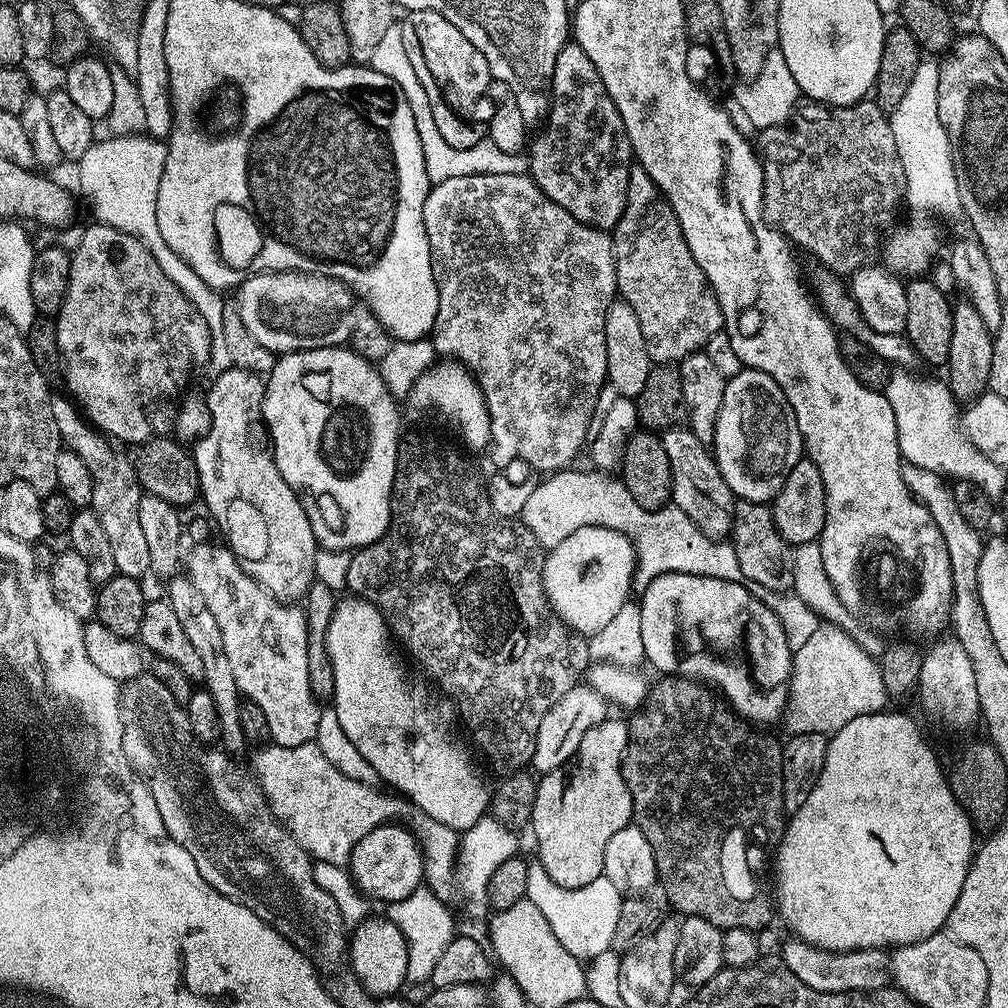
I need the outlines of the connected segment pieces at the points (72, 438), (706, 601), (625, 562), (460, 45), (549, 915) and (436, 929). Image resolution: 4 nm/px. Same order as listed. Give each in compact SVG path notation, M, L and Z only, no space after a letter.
M53 394L50 398L50 410L54 413L54 422L58 422L58 434L63 447L78 454L78 458L82 458L82 462L86 462L86 467L90 469L90 478L94 478L94 498L90 508L98 514L98 520L106 530L117 573L140 580L150 572L150 549L138 519L142 489L136 474L136 464L128 461L129 457L125 454L114 454L113 441L97 431L82 415L81 409L67 395L64 396Z
M666 573L654 578L643 589L642 595L638 607L642 610L644 659L649 665L652 663L664 676L681 676L683 680L699 682L715 690L726 701L727 707L749 725L772 724L779 716L781 719L785 715L794 652L787 642L783 622L770 606L752 596L751 587L741 581Z
M582 526L578 530L574 530L574 534L570 534L570 538L556 541L556 547L551 549L544 558L544 589L548 594L548 601L552 603L552 609L560 615L560 619L578 633L585 637L592 636L598 630L602 630L602 626L608 625L611 620L618 615L618 610L622 610L629 603L628 595L634 592L634 578L636 574L636 550L631 540L620 532L618 529L606 529L604 526Z
M418 10L408 12L402 20L400 29L402 30L402 42L406 45L406 55L410 58L410 63L414 65L414 74L418 74L418 82L429 92L430 106L434 114L434 126L446 142L446 146L454 146L458 150L466 150L479 144L482 139L482 132L476 128L471 128L466 121L460 120L460 116L439 96L436 91L440 88L440 80L444 84L449 84L460 96L481 96L487 93L489 84L492 83L492 71L478 46L454 26L454 22L446 22L442 14L434 10Z
M538 862L529 863L530 878L526 882L528 899L538 906L550 930L554 932L558 942L566 948L570 954L581 962L589 962L596 955L611 949L614 930L618 926L618 910L622 899L620 885L610 882L610 878L604 875L594 878L586 886L577 888L563 888L546 874L546 870Z
M427 886L416 888L406 898L385 907L385 916L398 926L407 940L407 981L410 984L427 983L431 979L439 959L442 958L443 951L446 950L452 939L455 939L454 918L448 908L449 905L440 901Z

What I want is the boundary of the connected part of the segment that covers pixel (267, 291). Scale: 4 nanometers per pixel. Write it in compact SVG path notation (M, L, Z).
M260 272L238 289L238 303L246 330L277 354L311 348L334 348L351 341L354 306L358 303L349 285L317 272Z

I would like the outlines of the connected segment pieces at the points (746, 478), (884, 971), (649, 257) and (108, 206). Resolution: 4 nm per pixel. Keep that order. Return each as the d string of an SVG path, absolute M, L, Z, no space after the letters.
M741 367L737 376L727 377L710 448L733 497L759 504L775 500L782 482L786 482L786 474L798 466L805 451L794 410L790 410L786 394L782 394L770 374Z
M791 938L784 944L782 959L785 966L794 970L797 978L802 978L806 986L814 986L814 990L826 990L827 992L837 992L838 990L878 990L889 987L890 984L890 956L883 948L859 948L849 952L831 952L825 948L814 946L806 940Z
M634 166L630 170L630 178L628 179L628 189L626 190L626 210L622 210L622 218L616 227L611 229L612 253L616 259L616 290L619 299L634 309L634 314L638 314L638 326L642 326L642 338L646 338L646 350L650 354L650 358L657 365L668 366L673 362L679 362L686 359L692 352L701 351L707 345L710 338L714 338L714 334L718 334L724 327L724 315L720 309L720 303L716 297L716 291L713 290L711 282L706 278L706 274L702 274L702 266L698 266L698 262L694 262L694 254L690 254L690 246L686 246L686 238L682 234L682 226L678 226L678 218L674 214L674 210L670 206L670 202L660 193L660 188L650 178L650 174L646 174L646 170L639 166Z
M113 70L110 82L114 82L114 103L106 110L108 128L118 135L113 140L97 139L82 158L76 162L78 168L78 184L81 192L88 200L93 219L106 226L114 226L134 238L138 238L154 254L154 262L162 266L166 278L190 298L190 302L202 314L206 326L212 335L211 367L217 373L225 372L233 367L230 354L226 354L226 342L222 338L222 314L226 303L198 274L194 274L194 266L190 266L174 250L166 244L162 233L158 230L158 182L162 182L162 170L168 153L167 143L163 139L153 139L148 134L142 136L124 136L127 132L143 133L146 128L146 109L139 98L135 79L124 72Z

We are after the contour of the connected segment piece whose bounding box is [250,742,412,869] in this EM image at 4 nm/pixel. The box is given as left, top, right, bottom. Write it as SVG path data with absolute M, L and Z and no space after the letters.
M268 742L257 748L260 749L258 749L252 756L252 764L250 763L251 771L254 773L256 779L260 781L260 786L264 789L264 797L266 797L268 804L272 807L272 812L277 820L281 821L284 827L287 828L288 833L290 833L290 835L292 835L294 839L296 839L297 842L308 851L308 854L312 857L313 861L320 860L322 862L333 863L334 866L347 869L352 863L352 851L354 850L354 846L358 846L358 842L362 842L362 838L366 838L366 834L370 834L370 830L374 830L379 824L385 822L400 822L400 812L412 812L411 800L399 794L393 794L388 790L380 792L381 790L366 786L354 778L346 778L346 774L342 774L342 770L338 770L338 766L334 766L334 762L330 762L330 758L326 758L326 754L322 754L322 750L317 744L315 744L315 742L303 744L302 746L282 746L275 742Z

